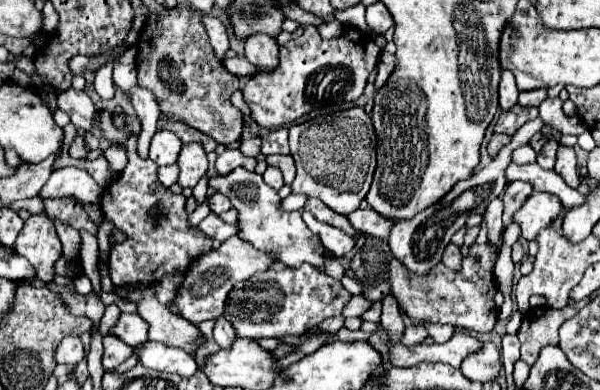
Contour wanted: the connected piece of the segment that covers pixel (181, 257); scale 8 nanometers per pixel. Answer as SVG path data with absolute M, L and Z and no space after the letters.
M130 136L128 144L126 144L126 152L128 152L128 166L126 170L106 188L104 196L102 196L102 212L104 216L108 216L112 220L112 224L116 228L120 228L128 240L124 244L118 244L112 248L110 252L110 278L114 282L114 286L126 286L126 284L152 284L158 282L162 278L162 274L166 272L184 272L188 268L188 264L202 252L212 250L212 240L206 238L200 230L192 228L186 220L186 198L182 194L172 194L166 192L162 188L162 184L158 182L158 166L146 158L142 160L136 154L136 140L138 136Z

